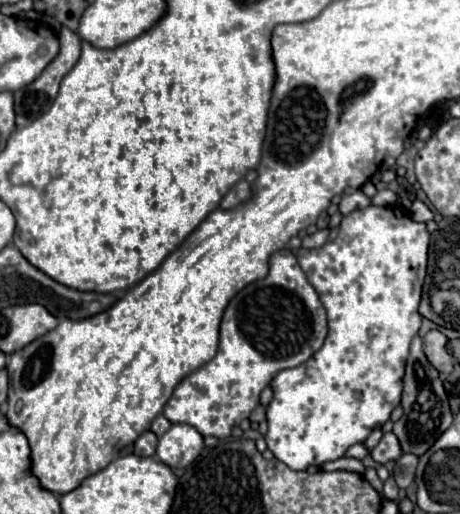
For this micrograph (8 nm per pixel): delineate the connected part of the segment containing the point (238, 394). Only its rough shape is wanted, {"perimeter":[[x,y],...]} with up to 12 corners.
{"perimeter":[[288,249],[226,307],[212,361],[164,407],[230,437],[282,369],[326,339]]}

